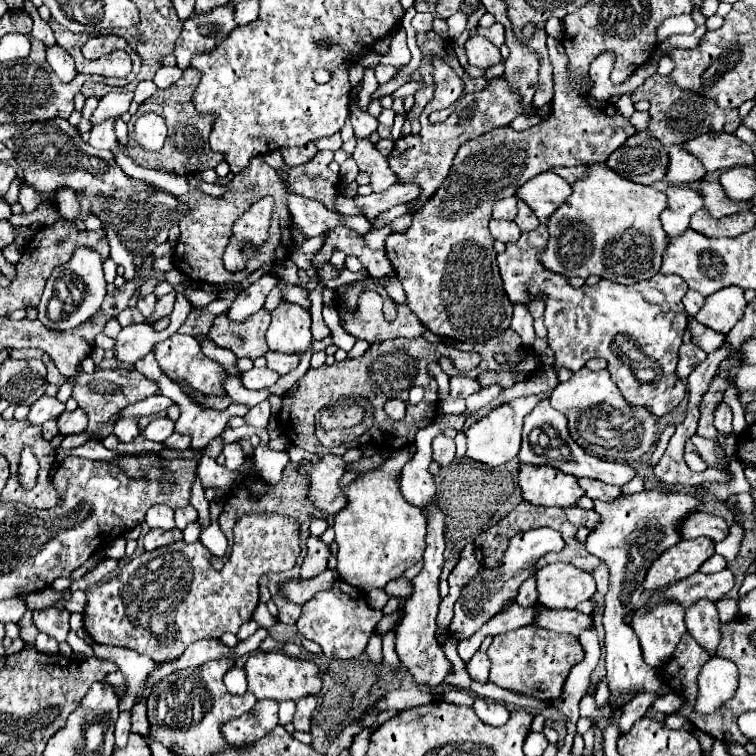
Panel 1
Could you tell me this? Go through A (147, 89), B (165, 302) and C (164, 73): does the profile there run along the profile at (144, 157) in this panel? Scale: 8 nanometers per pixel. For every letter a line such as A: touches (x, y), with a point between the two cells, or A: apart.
A: touches (149, 97)
B: apart
C: touches (172, 84)

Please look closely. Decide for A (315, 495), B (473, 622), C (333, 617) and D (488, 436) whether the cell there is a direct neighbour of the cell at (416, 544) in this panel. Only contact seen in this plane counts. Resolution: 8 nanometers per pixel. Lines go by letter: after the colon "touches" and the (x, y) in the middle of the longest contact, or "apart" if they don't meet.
A: touches (346, 502)
B: apart
C: touches (351, 585)
D: apart

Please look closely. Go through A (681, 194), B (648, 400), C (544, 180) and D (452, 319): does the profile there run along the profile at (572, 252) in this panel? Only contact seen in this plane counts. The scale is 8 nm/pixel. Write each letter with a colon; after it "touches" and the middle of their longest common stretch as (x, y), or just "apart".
A: touches (660, 214)
B: touches (541, 250)
C: touches (560, 204)
D: touches (596, 162)

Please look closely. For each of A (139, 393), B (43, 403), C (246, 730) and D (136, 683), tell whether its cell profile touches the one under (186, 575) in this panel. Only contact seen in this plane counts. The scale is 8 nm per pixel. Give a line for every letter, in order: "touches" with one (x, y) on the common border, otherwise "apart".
A: apart
B: apart
C: apart
D: touches (131, 650)

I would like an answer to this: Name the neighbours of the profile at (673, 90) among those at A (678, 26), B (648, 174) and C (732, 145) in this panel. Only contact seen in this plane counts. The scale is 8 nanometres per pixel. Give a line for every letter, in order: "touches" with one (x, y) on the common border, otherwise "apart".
A: apart
B: touches (657, 139)
C: touches (706, 132)

